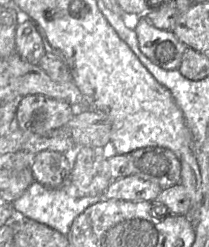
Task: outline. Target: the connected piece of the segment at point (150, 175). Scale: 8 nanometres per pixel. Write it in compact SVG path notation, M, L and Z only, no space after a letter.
M150 146L134 150L129 155L133 164L132 175L156 183L162 190L180 183L181 161L179 156L170 149Z

